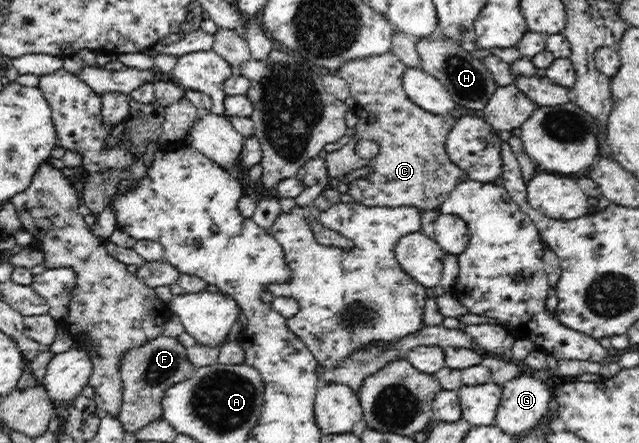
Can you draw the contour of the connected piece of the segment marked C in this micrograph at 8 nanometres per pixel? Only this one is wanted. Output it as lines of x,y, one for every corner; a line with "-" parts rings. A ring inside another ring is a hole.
392,51
382,53
378,56
369,56
360,60
346,61
335,73
343,78
350,89
351,98
357,100
357,106
353,113
358,118
355,127
355,136
343,148
327,152
327,170
329,176
344,176
354,169
369,166
375,170
370,178
357,179
350,183
348,193
354,201
361,205
381,206
382,208
396,208
401,206
413,206
420,210
439,208
449,197
456,185
467,180
467,175
457,165
453,164
450,156
446,152
446,141
448,134
456,125
456,120
451,115
441,116
424,111
421,107
414,105
407,98
403,90
401,77
405,73
407,66
-
361,139
375,141
379,145
379,154
373,159
361,159
355,153
355,145

